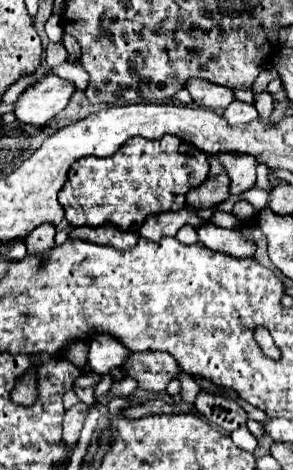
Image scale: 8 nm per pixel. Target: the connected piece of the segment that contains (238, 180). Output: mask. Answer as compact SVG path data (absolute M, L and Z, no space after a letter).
M215 155L215 157L227 169L227 175L231 179L231 195L241 195L243 191L255 185L257 159L249 159L247 155Z

